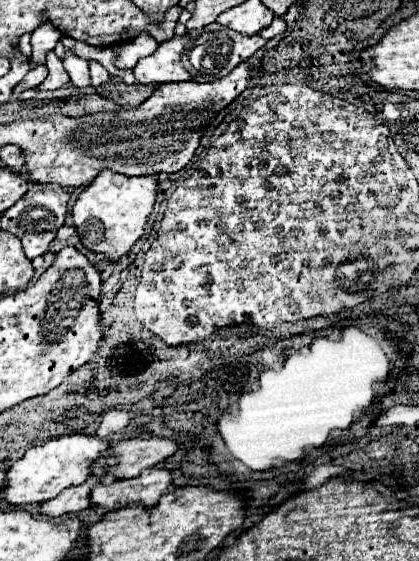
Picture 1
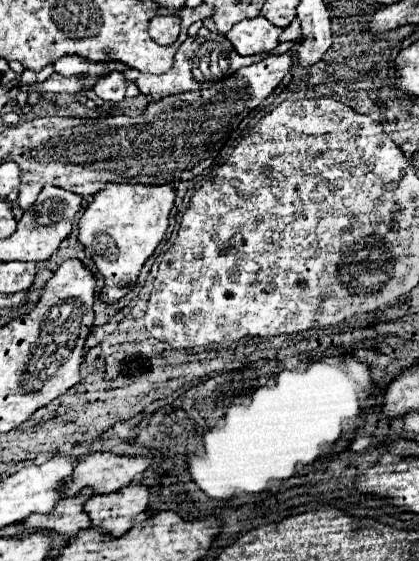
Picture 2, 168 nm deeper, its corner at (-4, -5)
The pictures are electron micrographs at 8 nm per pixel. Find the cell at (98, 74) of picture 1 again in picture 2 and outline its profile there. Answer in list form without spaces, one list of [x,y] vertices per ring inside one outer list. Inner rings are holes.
[[[113,71],[111,75],[99,79],[93,91],[103,101],[123,101],[125,99],[125,85],[127,85],[125,75],[119,71]]]

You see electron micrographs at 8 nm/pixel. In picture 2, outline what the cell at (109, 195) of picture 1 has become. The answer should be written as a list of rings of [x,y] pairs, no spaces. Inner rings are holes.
[[[111,183],[99,191],[79,219],[79,243],[91,253],[105,279],[99,299],[107,305],[123,299],[137,283],[139,271],[163,241],[169,227],[169,213],[175,203],[173,185]]]

